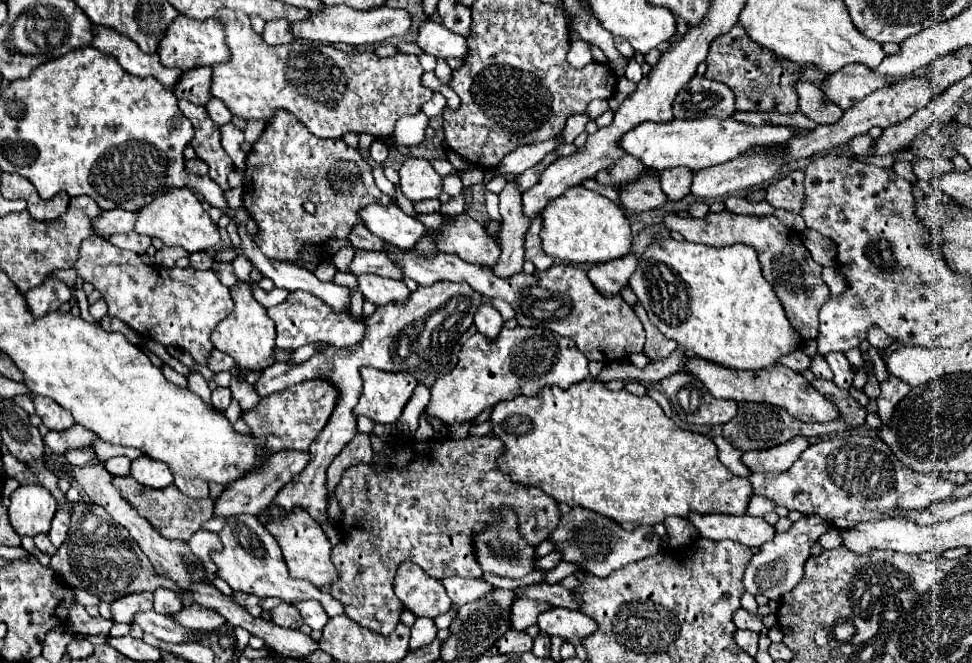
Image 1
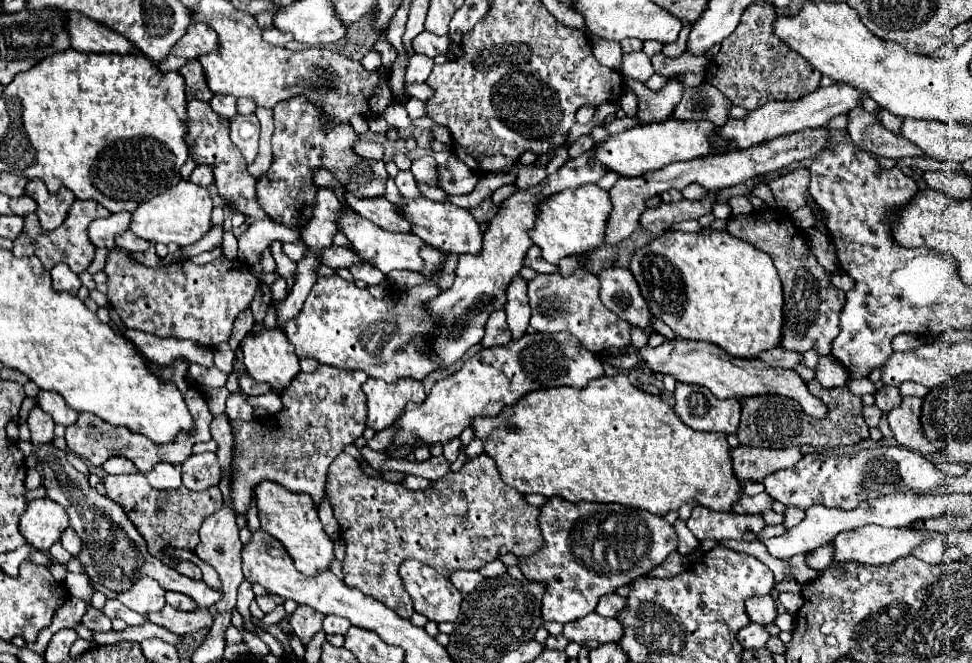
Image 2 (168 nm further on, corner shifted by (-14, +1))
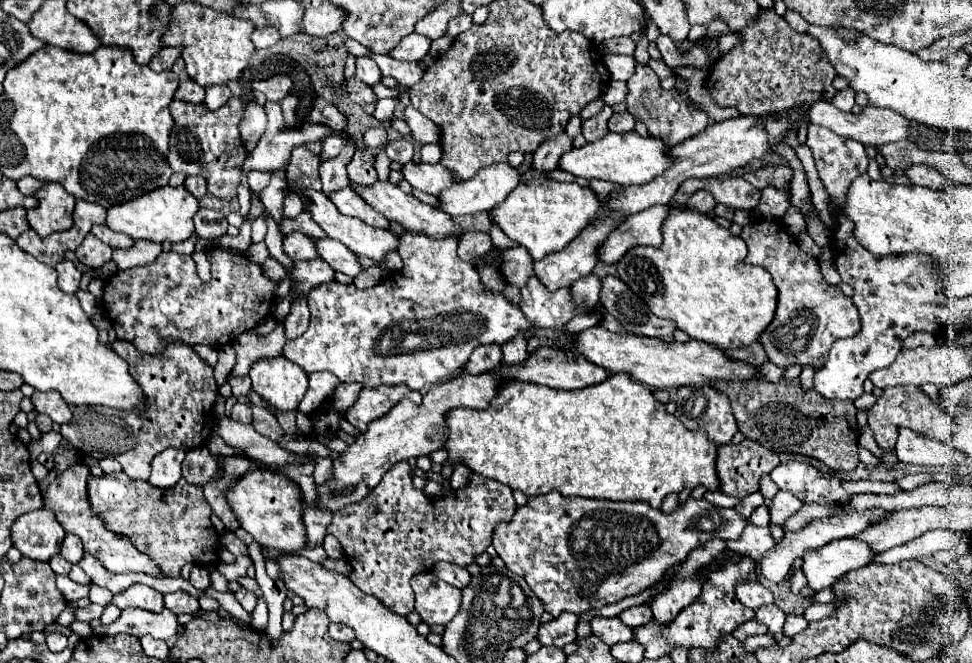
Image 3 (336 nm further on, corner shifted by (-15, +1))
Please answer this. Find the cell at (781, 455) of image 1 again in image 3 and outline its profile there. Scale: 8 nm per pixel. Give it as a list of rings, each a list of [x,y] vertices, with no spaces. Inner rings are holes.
[[[743,440],[717,448],[715,470],[719,474],[719,490],[745,498],[759,490],[759,478],[779,466],[779,456],[757,442]]]

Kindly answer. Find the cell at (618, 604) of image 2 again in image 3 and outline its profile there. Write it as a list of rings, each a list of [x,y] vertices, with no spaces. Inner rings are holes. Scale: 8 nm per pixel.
[[[635,606],[635,608],[627,608],[619,614],[619,618],[629,626],[629,628],[635,628],[635,626],[645,626],[647,622],[651,622],[653,614],[651,614],[651,608],[649,606]]]

